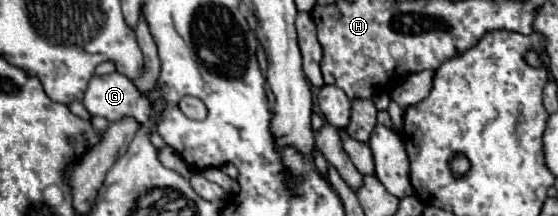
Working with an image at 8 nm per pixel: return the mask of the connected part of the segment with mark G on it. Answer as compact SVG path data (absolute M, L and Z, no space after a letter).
M121 73L97 77L93 75L83 97L83 105L91 115L101 115L109 123L133 117L137 123L149 119L151 101L149 93L137 89L137 85Z

